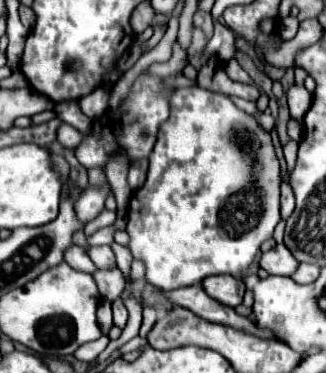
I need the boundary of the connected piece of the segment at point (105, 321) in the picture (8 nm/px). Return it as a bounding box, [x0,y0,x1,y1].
[98,301,112,335]

